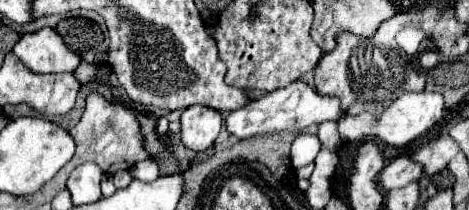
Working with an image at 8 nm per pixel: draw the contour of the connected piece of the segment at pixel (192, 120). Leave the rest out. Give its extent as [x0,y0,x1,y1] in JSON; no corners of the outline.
[181,105,221,151]

